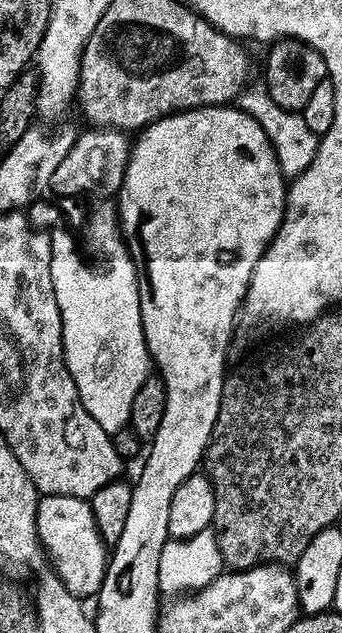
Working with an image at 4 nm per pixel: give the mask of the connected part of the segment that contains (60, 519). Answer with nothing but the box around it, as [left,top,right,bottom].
[36,494,110,600]

